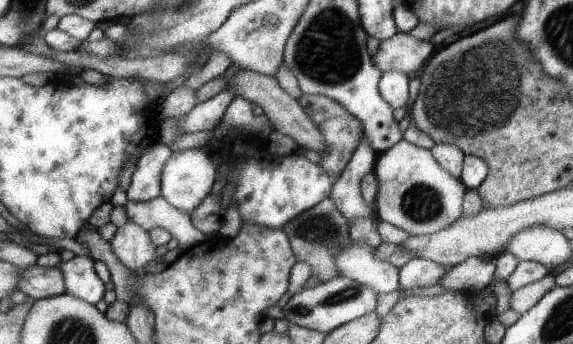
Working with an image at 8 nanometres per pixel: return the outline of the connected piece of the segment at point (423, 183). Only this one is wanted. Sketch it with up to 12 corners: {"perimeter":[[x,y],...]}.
{"perimeter":[[402,139],[377,155],[376,218],[410,237],[464,214],[468,189]]}

